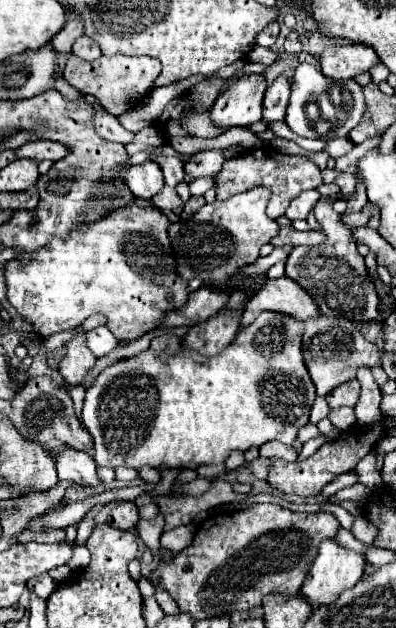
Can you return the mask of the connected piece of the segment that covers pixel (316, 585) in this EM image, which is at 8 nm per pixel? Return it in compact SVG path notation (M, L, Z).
M322 540L320 544L320 552L304 580L304 586L300 590L300 594L304 594L304 598L308 600L310 606L318 608L322 604L330 604L334 602L344 590L352 588L356 582L360 582L364 574L364 556L362 554L356 554L352 550L346 550L342 546L336 544L336 540Z

